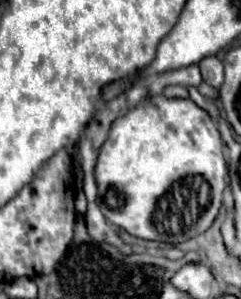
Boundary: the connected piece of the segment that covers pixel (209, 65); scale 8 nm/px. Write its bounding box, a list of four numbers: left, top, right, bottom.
[198,55,224,89]

